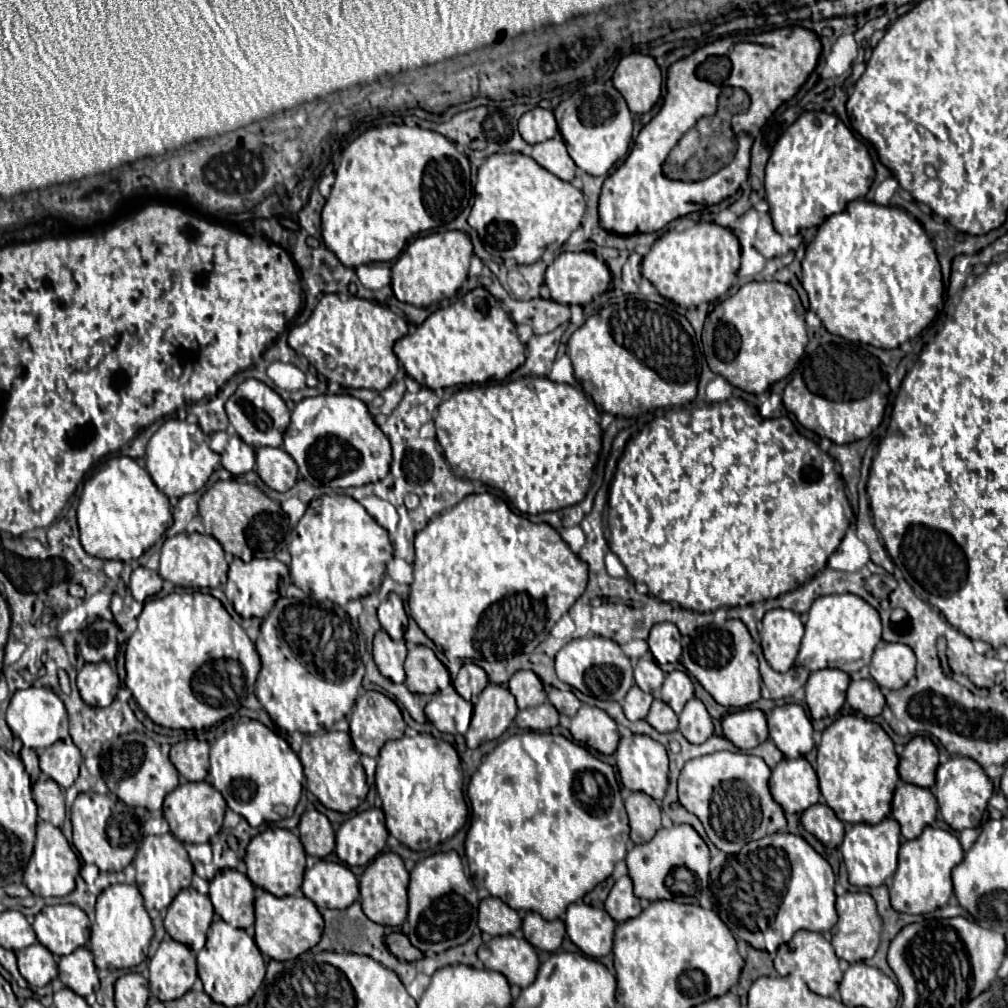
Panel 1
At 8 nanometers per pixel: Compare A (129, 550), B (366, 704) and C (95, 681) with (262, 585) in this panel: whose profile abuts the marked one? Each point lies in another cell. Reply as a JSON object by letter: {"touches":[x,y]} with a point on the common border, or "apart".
{"A":"apart","B":"apart","C":"apart"}

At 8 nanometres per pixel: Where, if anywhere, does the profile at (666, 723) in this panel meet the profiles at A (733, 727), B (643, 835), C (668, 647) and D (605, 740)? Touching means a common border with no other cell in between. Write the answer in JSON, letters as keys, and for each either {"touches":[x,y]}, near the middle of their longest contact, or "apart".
{"A":"apart","B":"apart","C":"apart","D":"apart"}

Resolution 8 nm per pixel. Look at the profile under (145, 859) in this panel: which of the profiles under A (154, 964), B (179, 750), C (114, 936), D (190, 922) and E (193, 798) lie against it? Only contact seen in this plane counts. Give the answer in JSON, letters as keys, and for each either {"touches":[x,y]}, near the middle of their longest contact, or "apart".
{"A":"apart","B":"apart","C":{"touches":[141,896]},"D":{"touches":[175,897]},"E":{"touches":[177,837]}}

